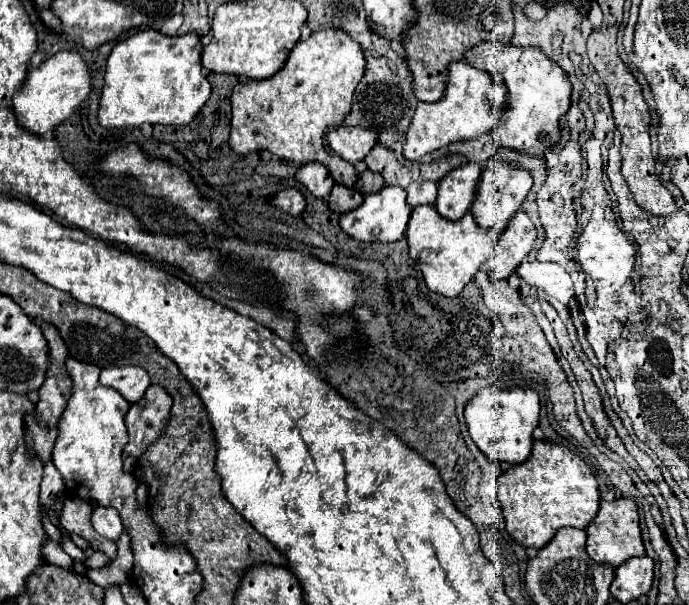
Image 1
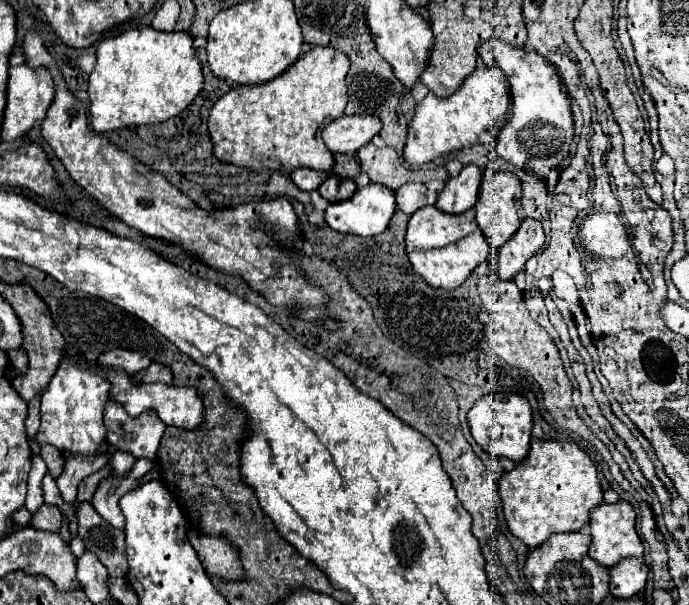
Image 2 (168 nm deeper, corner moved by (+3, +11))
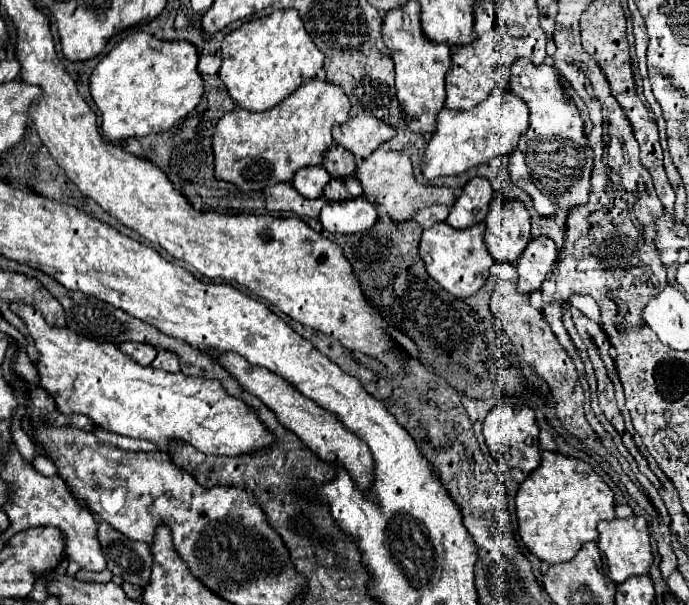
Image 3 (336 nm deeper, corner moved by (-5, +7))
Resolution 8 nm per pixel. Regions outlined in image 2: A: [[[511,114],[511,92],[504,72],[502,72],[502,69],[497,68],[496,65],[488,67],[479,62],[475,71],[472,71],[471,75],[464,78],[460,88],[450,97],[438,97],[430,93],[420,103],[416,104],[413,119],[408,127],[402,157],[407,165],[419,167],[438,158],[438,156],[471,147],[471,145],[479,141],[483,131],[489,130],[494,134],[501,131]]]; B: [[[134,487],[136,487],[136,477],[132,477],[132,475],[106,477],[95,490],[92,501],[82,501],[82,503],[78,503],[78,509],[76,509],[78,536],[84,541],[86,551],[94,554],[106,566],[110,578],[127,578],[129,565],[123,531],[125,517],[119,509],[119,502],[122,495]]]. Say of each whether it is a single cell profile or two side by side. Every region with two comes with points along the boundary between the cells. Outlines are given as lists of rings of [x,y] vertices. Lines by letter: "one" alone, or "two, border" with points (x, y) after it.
A: one
B: two, border (91, 502), (91, 506), (101, 516), (114, 527), (122, 530)

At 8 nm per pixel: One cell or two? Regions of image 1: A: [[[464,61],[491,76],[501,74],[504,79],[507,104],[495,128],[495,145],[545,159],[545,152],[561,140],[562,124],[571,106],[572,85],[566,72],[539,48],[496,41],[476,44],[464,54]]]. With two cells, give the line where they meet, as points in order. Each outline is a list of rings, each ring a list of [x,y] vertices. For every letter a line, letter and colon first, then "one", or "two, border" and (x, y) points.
A: one

